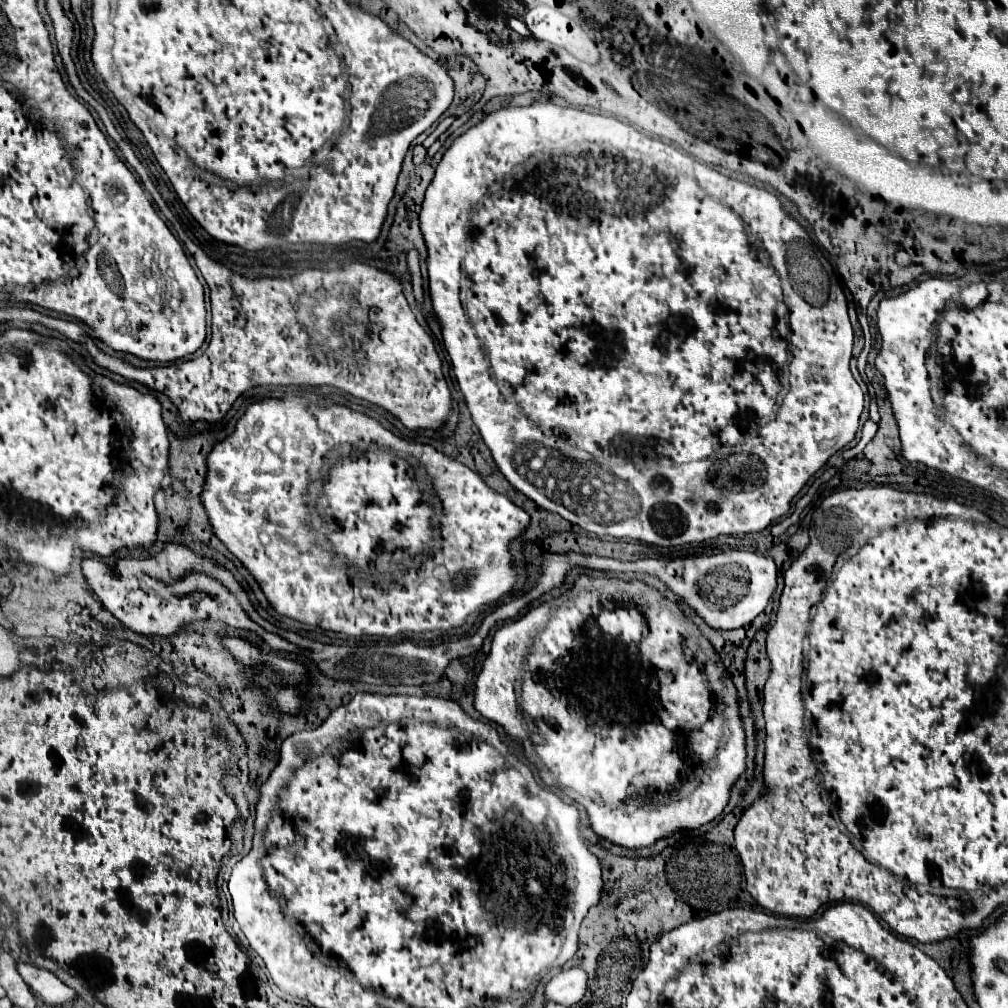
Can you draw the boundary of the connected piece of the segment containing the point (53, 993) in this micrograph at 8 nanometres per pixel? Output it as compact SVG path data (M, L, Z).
M17 961L17 971L31 989L31 993L41 1001L49 1005L61 1005L61 1003L73 1003L77 999L75 991L61 983L51 971L41 969L31 963Z

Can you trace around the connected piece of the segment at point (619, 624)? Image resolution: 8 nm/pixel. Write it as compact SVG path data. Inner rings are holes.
M579 575L575 579L573 587L565 595L551 599L551 601L543 603L541 607L527 611L527 615L523 615L519 621L505 623L501 629L497 629L497 633L493 635L493 641L491 641L491 651L485 657L483 667L475 679L473 707L485 719L501 726L510 740L521 742L523 757L537 768L538 775L545 783L545 787L557 787L565 797L573 799L583 809L589 809L587 819L589 819L589 827L593 833L597 833L601 839L607 839L609 843L625 847L625 849L653 847L659 839L667 839L671 833L693 831L693 829L699 829L701 825L713 821L727 807L729 793L731 793L735 781L747 769L745 765L745 733L742 728L737 691L733 682L730 679L728 681L724 667L721 666L720 661L715 659L715 651L701 649L699 641L689 635L683 621L671 609L667 609L663 605L665 605L663 595L643 581L635 581L635 579L623 581L617 577L607 579L607 577ZM537 625L539 627L543 625L537 633L527 631L527 627L533 629ZM659 671L663 673L663 711L653 707L653 699L655 699L657 691L661 689L661 683L657 677ZM725 727L727 727L728 737L723 746L721 741L725 735ZM633 797L635 797L635 801L639 801L639 799L649 799L649 803L657 801L657 809L623 809L627 803L631 803Z

